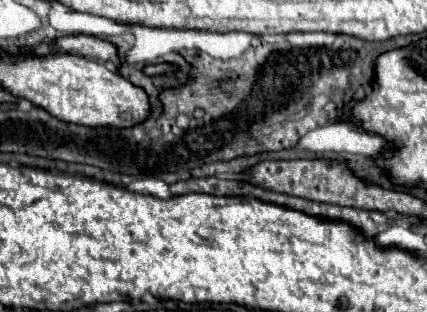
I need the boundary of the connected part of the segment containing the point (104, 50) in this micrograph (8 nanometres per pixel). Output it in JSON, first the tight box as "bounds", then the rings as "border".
{"bounds":[57,34,119,64],"border":[[[77,34],[77,36],[63,36],[57,40],[57,46],[65,52],[71,52],[71,50],[77,50],[79,54],[83,56],[95,56],[99,60],[105,60],[105,62],[111,62],[111,64],[119,64],[119,58],[117,58],[117,48],[107,42],[107,40],[101,40],[101,38],[95,38],[95,36],[83,36],[83,34]]]}

